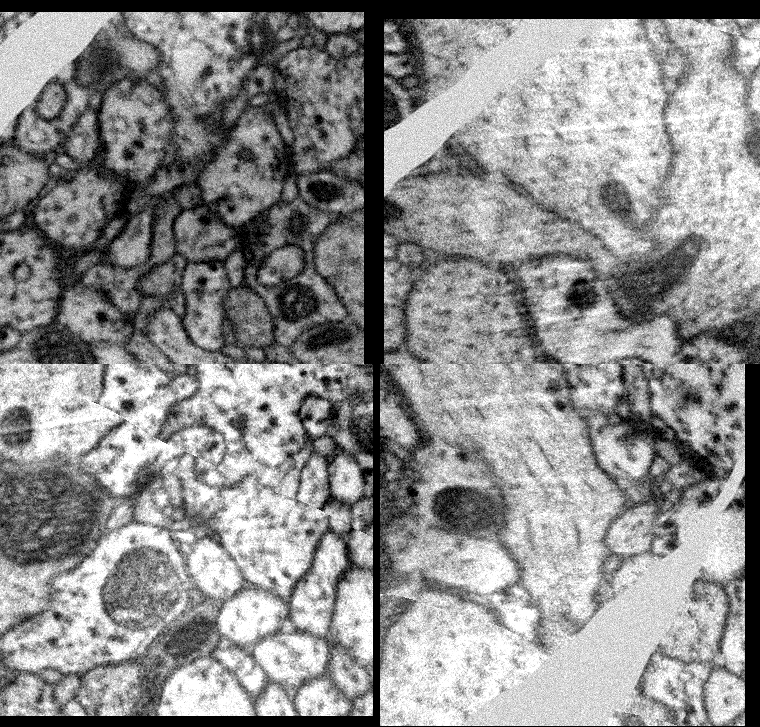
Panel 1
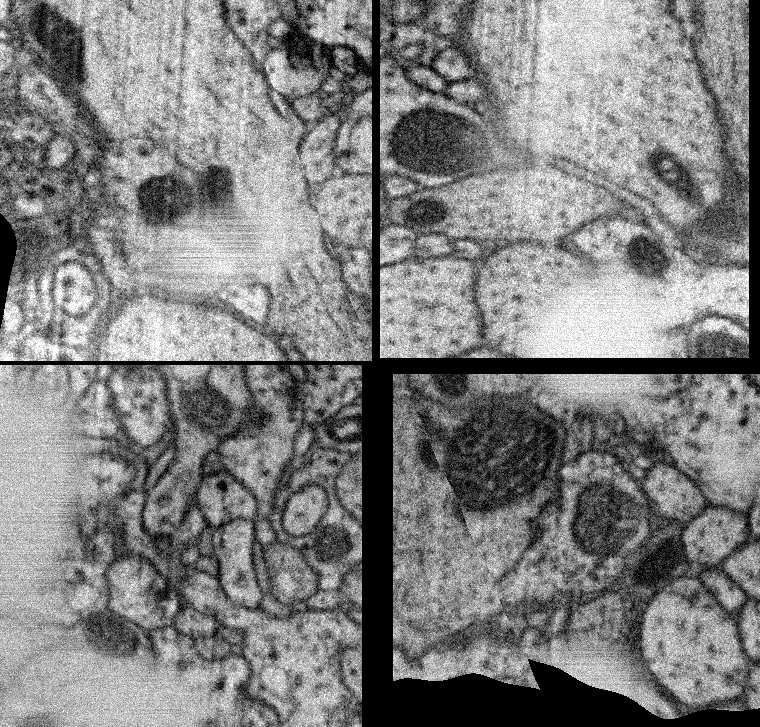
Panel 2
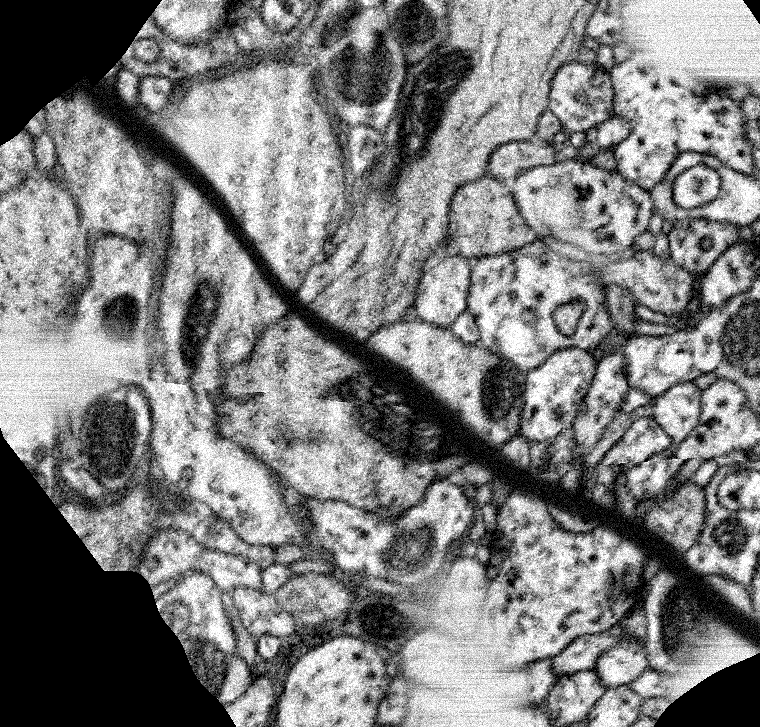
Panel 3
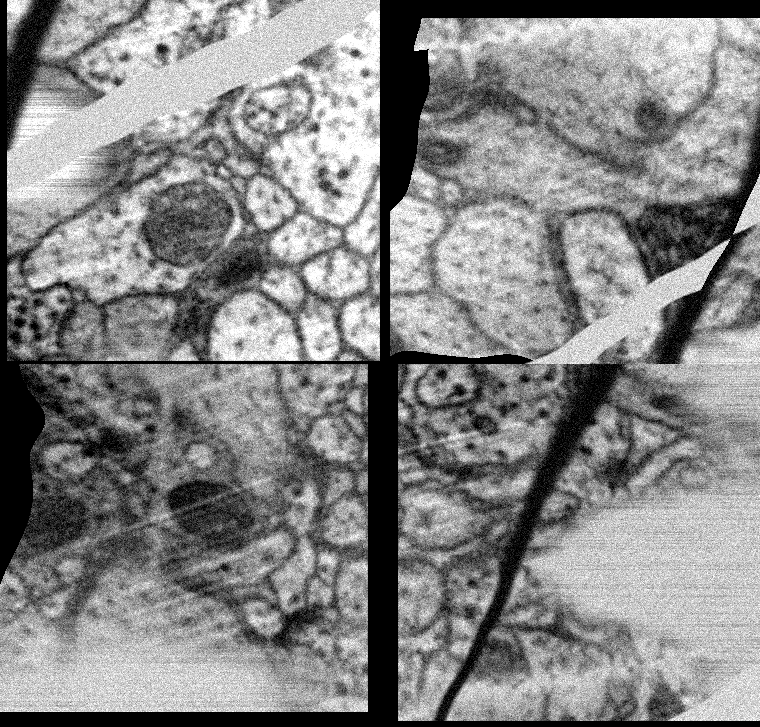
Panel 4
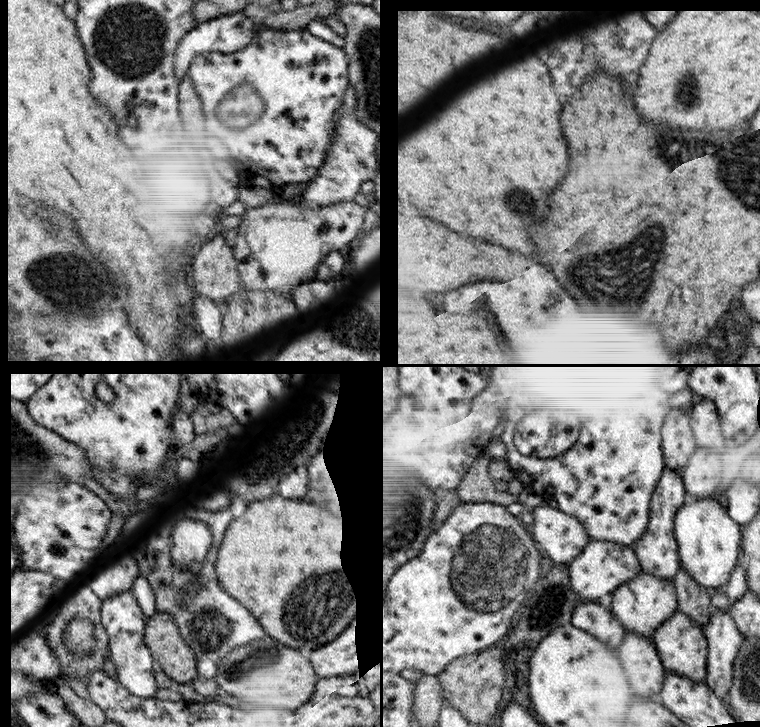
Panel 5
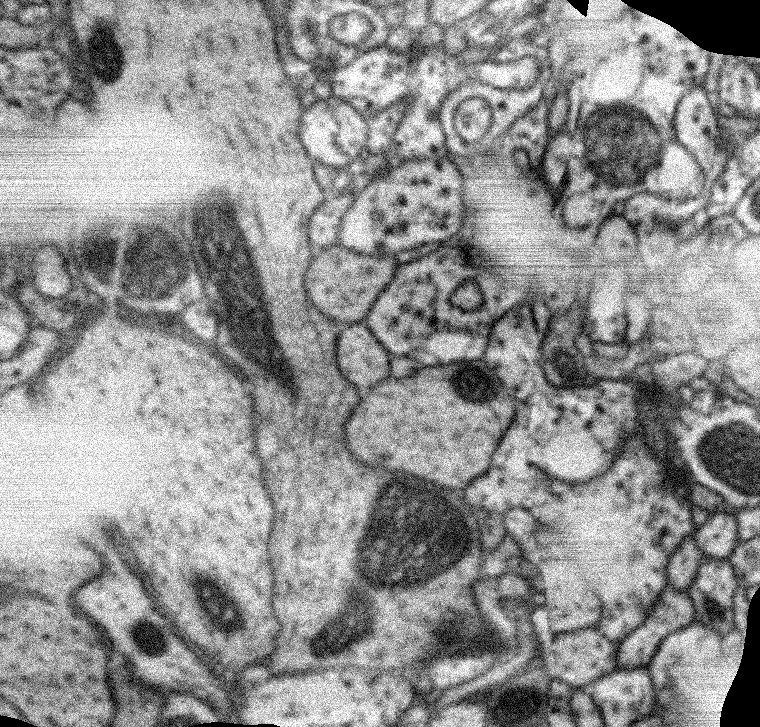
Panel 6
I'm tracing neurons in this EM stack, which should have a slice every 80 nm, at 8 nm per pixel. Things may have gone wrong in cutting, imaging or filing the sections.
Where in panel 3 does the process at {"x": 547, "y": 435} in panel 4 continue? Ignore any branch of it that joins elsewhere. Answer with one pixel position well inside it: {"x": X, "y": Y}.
{"x": 673, "y": 110}

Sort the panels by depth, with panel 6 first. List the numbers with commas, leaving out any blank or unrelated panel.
6, 3, 2, 1, 5, 4

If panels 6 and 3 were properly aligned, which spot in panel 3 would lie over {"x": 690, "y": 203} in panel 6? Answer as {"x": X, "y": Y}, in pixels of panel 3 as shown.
{"x": 759, "y": 431}

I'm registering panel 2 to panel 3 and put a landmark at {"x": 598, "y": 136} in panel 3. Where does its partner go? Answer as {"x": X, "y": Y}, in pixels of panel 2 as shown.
{"x": 342, "y": 70}

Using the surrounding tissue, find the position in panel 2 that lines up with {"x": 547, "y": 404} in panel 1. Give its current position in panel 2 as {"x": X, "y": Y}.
{"x": 225, "y": 76}

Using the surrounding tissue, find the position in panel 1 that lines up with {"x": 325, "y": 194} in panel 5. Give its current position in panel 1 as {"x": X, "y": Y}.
{"x": 19, "y": 156}

